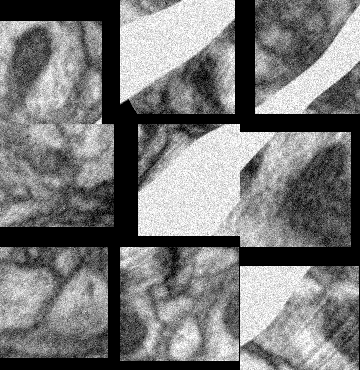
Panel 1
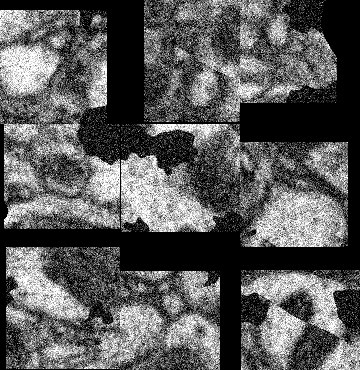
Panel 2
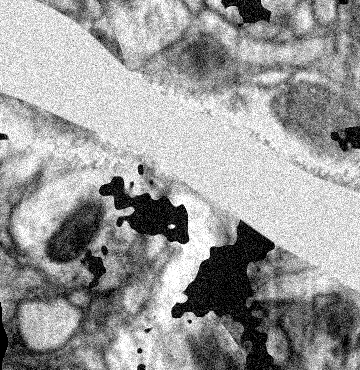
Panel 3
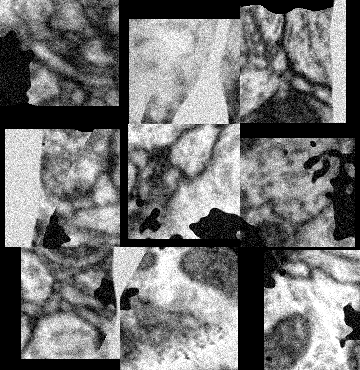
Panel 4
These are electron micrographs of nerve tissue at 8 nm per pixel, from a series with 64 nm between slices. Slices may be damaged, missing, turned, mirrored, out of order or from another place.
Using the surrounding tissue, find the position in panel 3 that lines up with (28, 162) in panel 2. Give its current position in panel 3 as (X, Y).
(20, 112)

